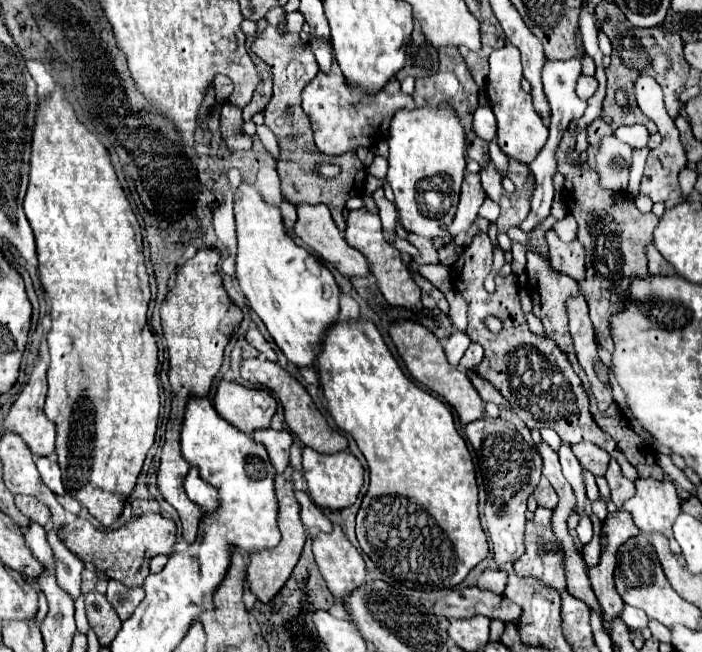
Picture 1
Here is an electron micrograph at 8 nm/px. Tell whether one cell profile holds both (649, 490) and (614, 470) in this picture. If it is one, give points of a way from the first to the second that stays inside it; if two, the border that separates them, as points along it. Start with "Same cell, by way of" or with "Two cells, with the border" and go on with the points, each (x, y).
Two cells, with the border (622, 510), (623, 503), (631, 499), (631, 497), (635, 496), (635, 482)

